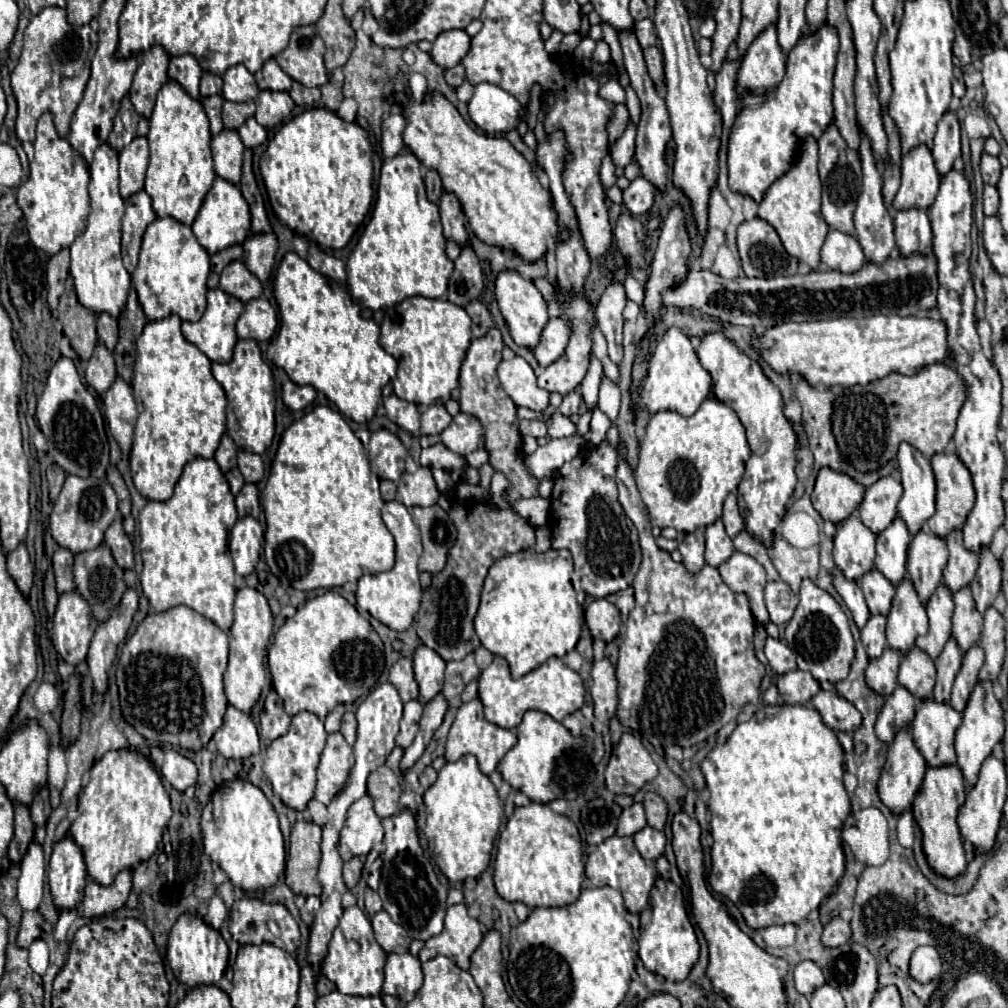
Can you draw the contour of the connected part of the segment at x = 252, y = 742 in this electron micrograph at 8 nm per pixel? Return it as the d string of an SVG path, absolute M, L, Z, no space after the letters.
M228 706L224 714L224 724L214 734L214 740L216 740L218 752L224 758L232 758L232 760L258 754L258 748L260 748L256 724L252 722L250 714L236 710L234 706Z

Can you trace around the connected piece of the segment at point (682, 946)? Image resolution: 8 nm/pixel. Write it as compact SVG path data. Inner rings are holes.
M658 878L650 892L650 902L652 905L649 903L648 907L640 914L638 956L650 972L660 974L672 982L682 982L682 980L686 980L692 966L696 964L698 950L700 950L694 928L684 910L682 890L672 880Z

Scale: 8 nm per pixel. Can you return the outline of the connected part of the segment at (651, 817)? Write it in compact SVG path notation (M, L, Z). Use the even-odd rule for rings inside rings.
M646 792L642 804L646 808L648 826L658 828L658 830L664 830L666 818L668 818L668 806L666 806L666 802L656 792Z

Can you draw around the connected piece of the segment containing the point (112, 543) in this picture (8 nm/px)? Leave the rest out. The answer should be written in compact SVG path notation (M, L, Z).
M118 516L118 518L114 520L114 524L110 524L110 528L106 530L104 542L106 542L108 548L112 550L114 560L116 560L116 564L118 564L122 570L128 570L128 568L134 566L132 542L128 540L128 536L126 536L126 532L124 532L122 516Z

